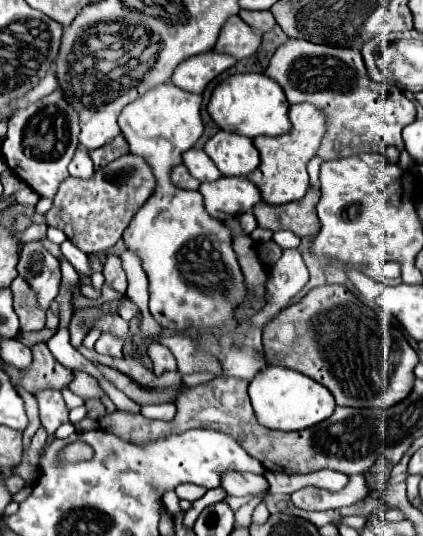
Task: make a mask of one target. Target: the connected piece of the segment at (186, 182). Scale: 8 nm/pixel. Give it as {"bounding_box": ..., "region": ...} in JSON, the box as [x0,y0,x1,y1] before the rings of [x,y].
{"bounding_box":[171,165,199,189],"region":[[[177,165],[173,171],[171,171],[171,183],[173,185],[177,185],[179,189],[199,189],[199,181],[195,181],[191,175],[189,175],[189,171],[187,171],[187,167],[185,165]]]}

